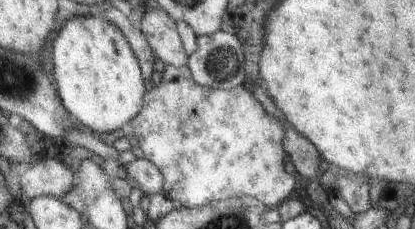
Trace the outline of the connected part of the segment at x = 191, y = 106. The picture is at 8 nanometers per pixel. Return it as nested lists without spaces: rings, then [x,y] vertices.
[[[164,65],[164,71],[161,76],[157,76],[152,83],[148,96],[145,96],[145,107],[143,107],[139,116],[131,121],[135,137],[138,138],[139,147],[142,149],[145,158],[157,166],[164,179],[164,194],[171,200],[179,201],[183,208],[201,207],[227,198],[240,198],[249,196],[260,199],[261,203],[265,203],[267,207],[276,208],[282,201],[285,201],[291,191],[295,189],[295,179],[291,175],[287,175],[285,171],[285,154],[283,153],[283,141],[285,133],[285,124],[282,120],[275,119],[270,113],[265,111],[259,100],[253,96],[253,93],[244,85],[234,87],[229,91],[222,89],[211,89],[210,87],[201,87],[200,84],[192,78],[192,72],[188,66],[175,67],[174,65]]]

